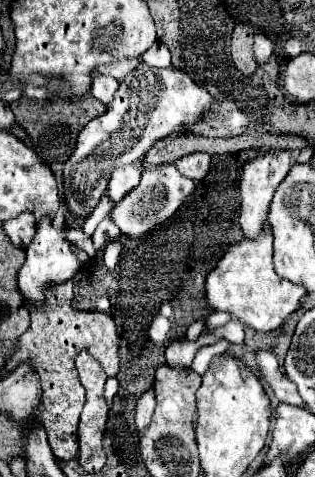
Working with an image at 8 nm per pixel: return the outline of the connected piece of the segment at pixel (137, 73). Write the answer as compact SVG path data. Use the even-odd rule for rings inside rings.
M147 63L133 69L123 77L107 113L89 121L79 133L75 153L63 169L65 207L77 217L87 217L107 191L111 173L117 167L137 163L157 139L195 125L211 105L213 97L183 71L173 67L157 69Z

